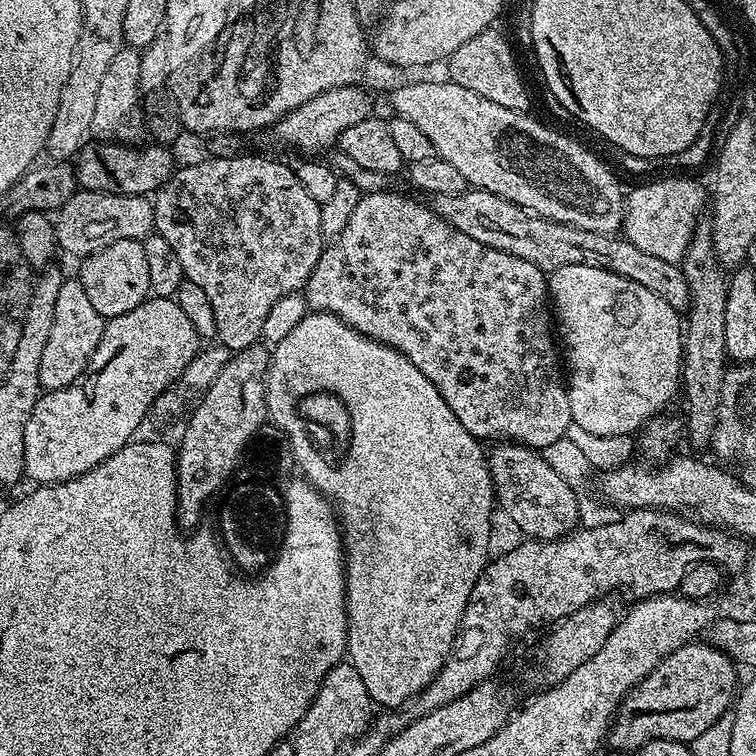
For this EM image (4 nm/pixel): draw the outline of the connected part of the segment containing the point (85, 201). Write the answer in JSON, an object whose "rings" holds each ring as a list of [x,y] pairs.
{"rings":[[[78,190],[54,216],[56,242],[72,256],[87,258],[119,240],[139,240],[153,231],[156,219],[148,196],[123,196]]]}

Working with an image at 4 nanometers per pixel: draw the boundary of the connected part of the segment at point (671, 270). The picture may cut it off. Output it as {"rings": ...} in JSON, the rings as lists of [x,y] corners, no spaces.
{"rings":[[[469,187],[453,196],[432,196],[430,207],[450,226],[462,230],[462,234],[470,234],[474,242],[482,242],[482,246],[490,246],[518,258],[526,258],[545,274],[551,274],[555,268],[567,264],[605,268],[630,282],[638,282],[638,286],[646,286],[650,294],[658,294],[658,298],[662,298],[662,302],[667,302],[676,312],[683,313],[688,307],[688,287],[683,267],[644,253],[623,235],[594,234],[594,230],[582,230],[533,216],[527,208],[493,192],[485,192],[483,188]]]}

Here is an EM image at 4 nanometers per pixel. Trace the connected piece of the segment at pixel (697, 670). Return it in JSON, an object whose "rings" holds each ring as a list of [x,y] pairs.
{"rings":[[[689,642],[674,654],[670,654],[642,682],[633,688],[616,711],[616,719],[606,737],[607,743],[613,744],[620,752],[635,754],[642,745],[651,740],[678,740],[681,742],[694,741],[700,734],[705,733],[714,723],[733,707],[734,697],[738,692],[736,684],[737,665],[722,650],[707,642]]]}

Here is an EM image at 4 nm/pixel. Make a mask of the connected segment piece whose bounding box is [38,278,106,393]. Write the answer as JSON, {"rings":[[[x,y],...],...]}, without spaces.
{"rings":[[[65,279],[58,290],[58,302],[54,305],[54,326],[50,338],[42,349],[42,363],[38,369],[38,382],[45,393],[62,390],[70,386],[84,373],[98,342],[104,333],[105,317],[94,310],[86,290],[82,290],[79,279]]]}

